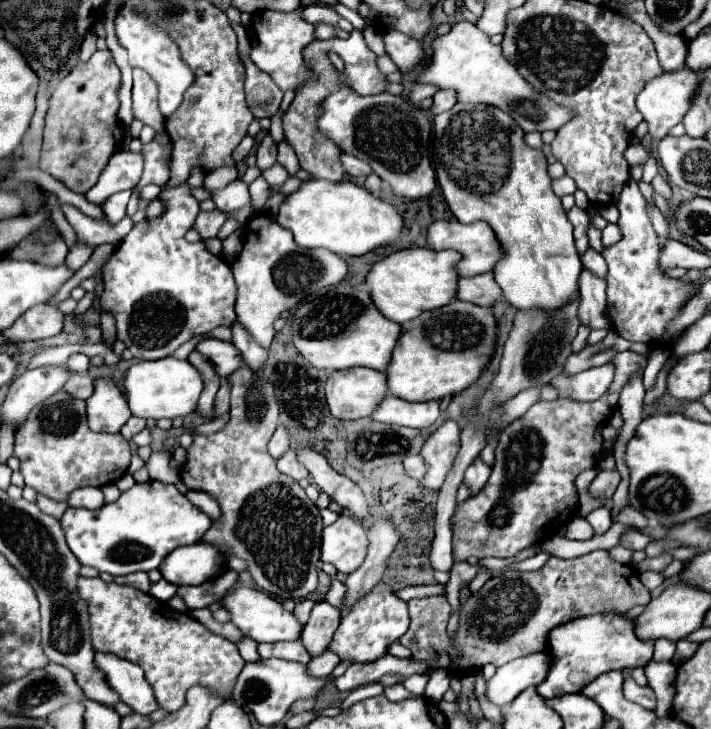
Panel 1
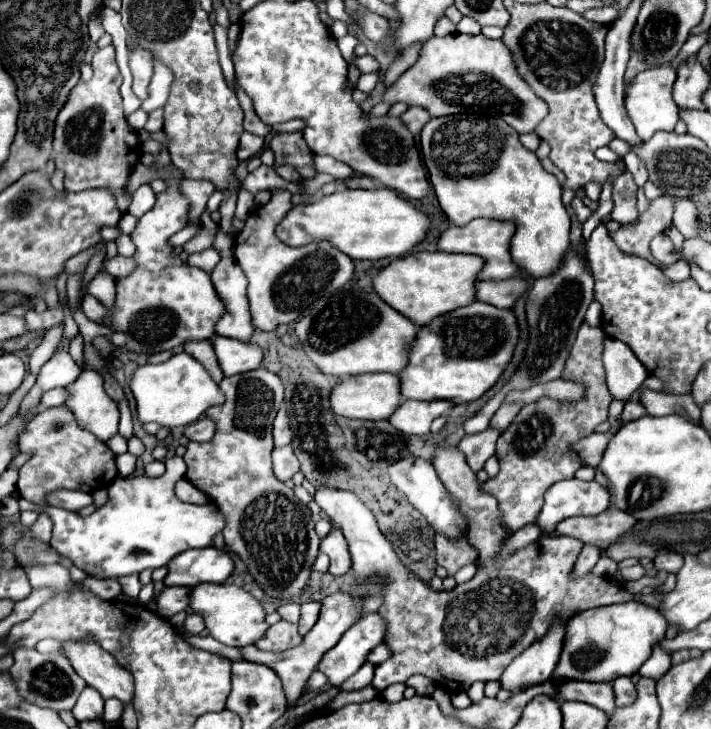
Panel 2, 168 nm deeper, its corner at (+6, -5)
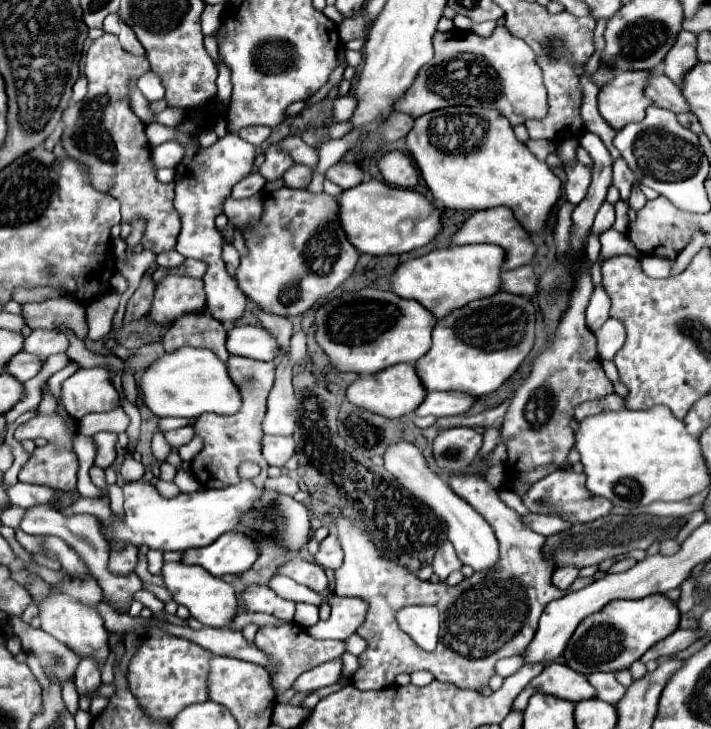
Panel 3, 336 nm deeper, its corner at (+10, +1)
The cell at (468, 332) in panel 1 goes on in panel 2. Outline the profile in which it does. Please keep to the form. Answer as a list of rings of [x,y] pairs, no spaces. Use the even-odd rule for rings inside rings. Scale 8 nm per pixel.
[[[472,302],[468,306],[456,308],[442,316],[432,318],[430,324],[420,326],[416,338],[410,342],[408,364],[398,374],[400,376],[400,394],[408,400],[448,400],[454,404],[478,400],[486,390],[494,386],[494,382],[504,372],[510,362],[514,348],[518,342],[518,322],[512,310],[500,310],[496,306],[484,302]]]

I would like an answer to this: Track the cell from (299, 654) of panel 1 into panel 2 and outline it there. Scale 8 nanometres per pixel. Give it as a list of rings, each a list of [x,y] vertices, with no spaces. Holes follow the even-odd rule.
[[[280,620],[278,624],[270,626],[266,636],[256,642],[256,648],[268,650],[268,652],[284,652],[296,644],[300,644],[300,634],[296,630],[296,624]]]

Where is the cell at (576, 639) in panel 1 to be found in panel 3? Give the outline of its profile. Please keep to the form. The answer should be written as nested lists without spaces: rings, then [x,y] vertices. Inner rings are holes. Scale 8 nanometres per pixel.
[[[652,594],[642,600],[614,600],[598,614],[580,622],[564,650],[566,664],[580,674],[618,672],[630,668],[630,664],[636,662],[648,648],[672,634],[678,628],[678,622],[678,606],[664,594]]]

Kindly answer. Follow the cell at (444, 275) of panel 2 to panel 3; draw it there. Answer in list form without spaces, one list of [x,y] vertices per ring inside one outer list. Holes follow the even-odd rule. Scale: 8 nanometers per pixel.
[[[494,244],[448,246],[432,250],[426,256],[412,258],[396,268],[392,274],[392,290],[402,298],[412,298],[424,308],[432,310],[438,320],[446,318],[452,310],[466,306],[472,300],[488,298],[500,290],[500,274],[506,252]]]

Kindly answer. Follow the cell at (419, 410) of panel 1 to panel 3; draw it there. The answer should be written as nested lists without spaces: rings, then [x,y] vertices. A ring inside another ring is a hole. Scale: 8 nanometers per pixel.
[[[428,392],[424,406],[416,410],[416,416],[458,416],[474,406],[476,398],[464,392]]]

